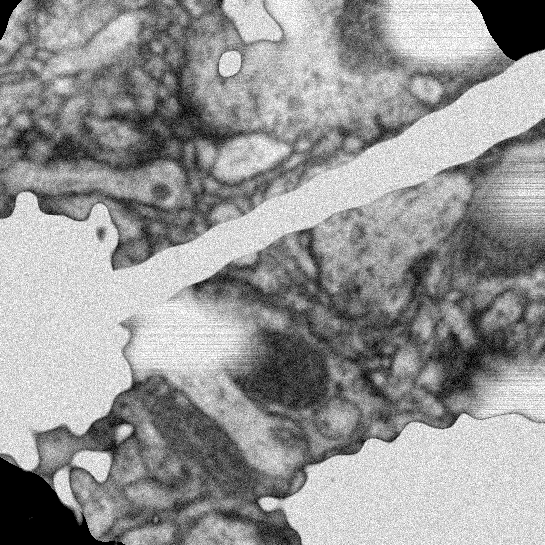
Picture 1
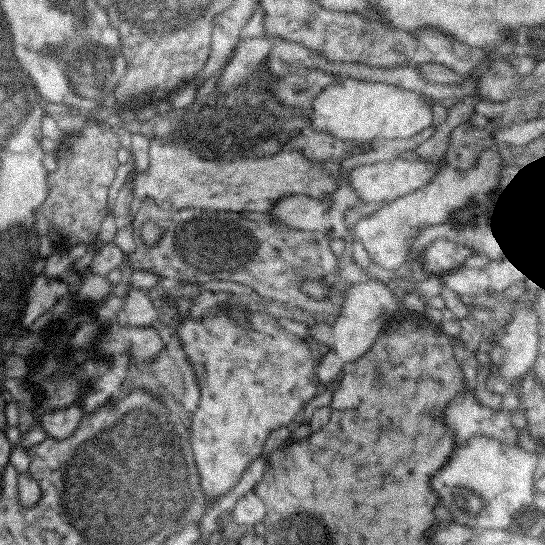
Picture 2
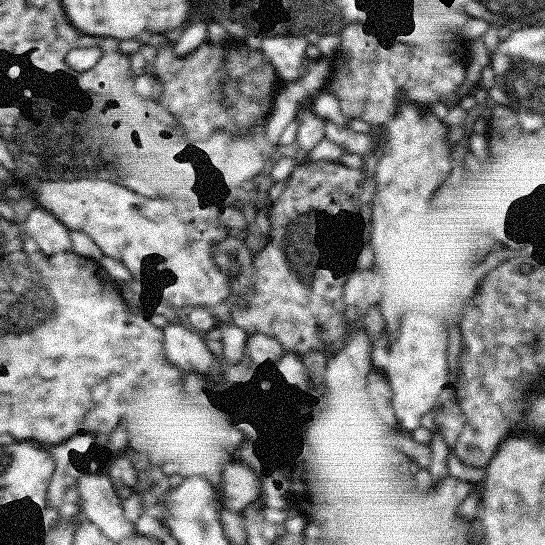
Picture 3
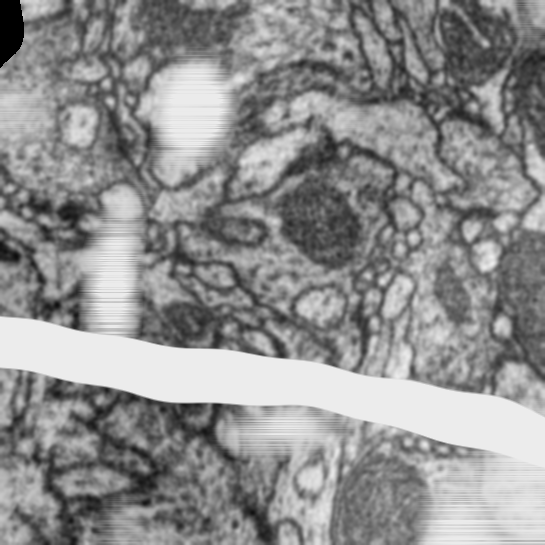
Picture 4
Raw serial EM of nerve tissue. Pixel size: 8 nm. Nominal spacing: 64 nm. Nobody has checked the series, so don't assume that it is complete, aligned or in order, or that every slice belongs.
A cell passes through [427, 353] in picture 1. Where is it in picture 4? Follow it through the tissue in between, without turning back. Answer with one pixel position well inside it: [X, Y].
[397, 369]

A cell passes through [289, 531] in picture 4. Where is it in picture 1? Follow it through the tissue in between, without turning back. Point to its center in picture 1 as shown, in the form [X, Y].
[429, 91]

